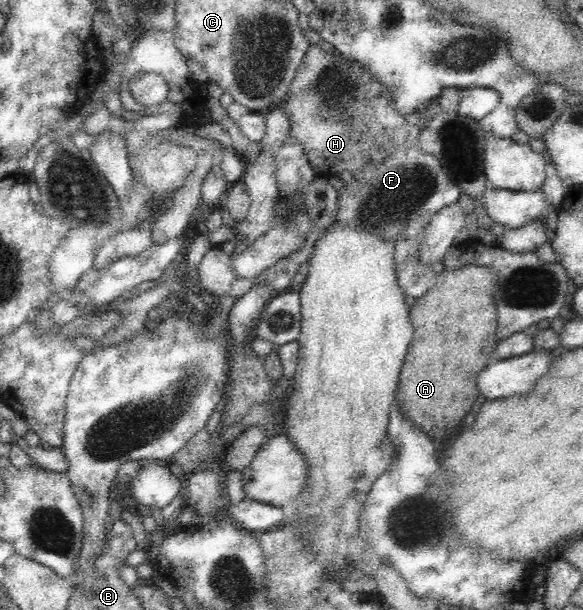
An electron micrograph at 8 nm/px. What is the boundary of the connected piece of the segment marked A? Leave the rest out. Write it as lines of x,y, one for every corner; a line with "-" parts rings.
483,266
444,270
442,273
437,273
436,285
424,297
420,297
416,305
411,306
410,323
414,327
414,339
400,373
395,402
398,403
398,410
429,436
446,437
446,433
454,431
438,427
461,425
462,419
465,418
462,415
466,415
466,411
472,409
476,397
480,395
476,387
476,377
484,369
484,365
490,365
490,355
494,353
496,343
499,342
496,337
496,305
494,305
496,279
498,276
492,275
491,270

